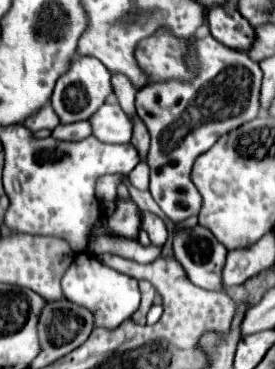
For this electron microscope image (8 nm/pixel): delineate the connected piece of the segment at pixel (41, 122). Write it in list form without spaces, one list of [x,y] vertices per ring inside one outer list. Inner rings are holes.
[[[46,104],[40,112],[36,112],[34,116],[30,116],[30,118],[24,122],[24,126],[26,126],[28,130],[32,130],[32,132],[42,130],[42,128],[54,130],[58,124],[60,124],[60,120],[56,120],[56,112],[52,112],[52,106],[50,106],[50,104]]]

